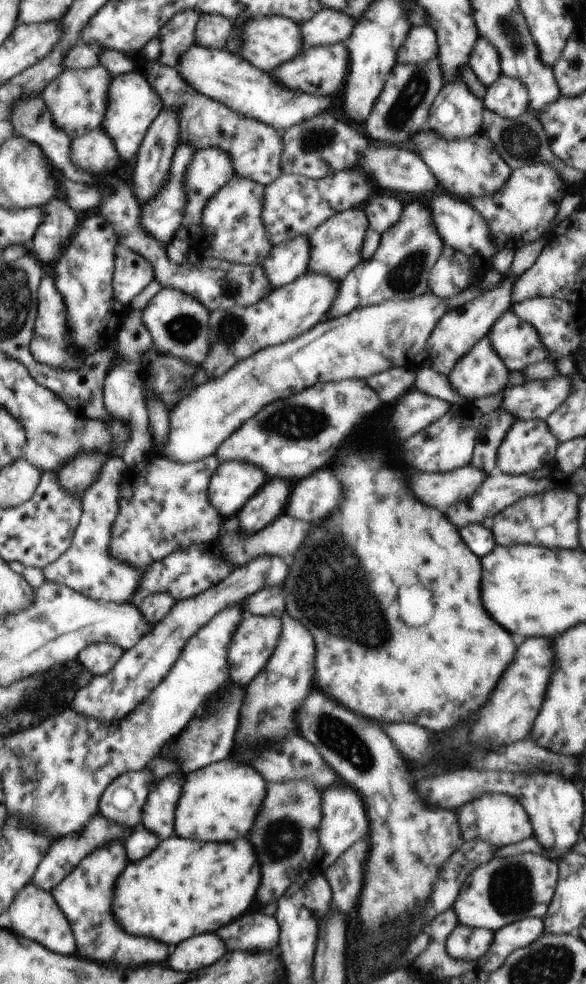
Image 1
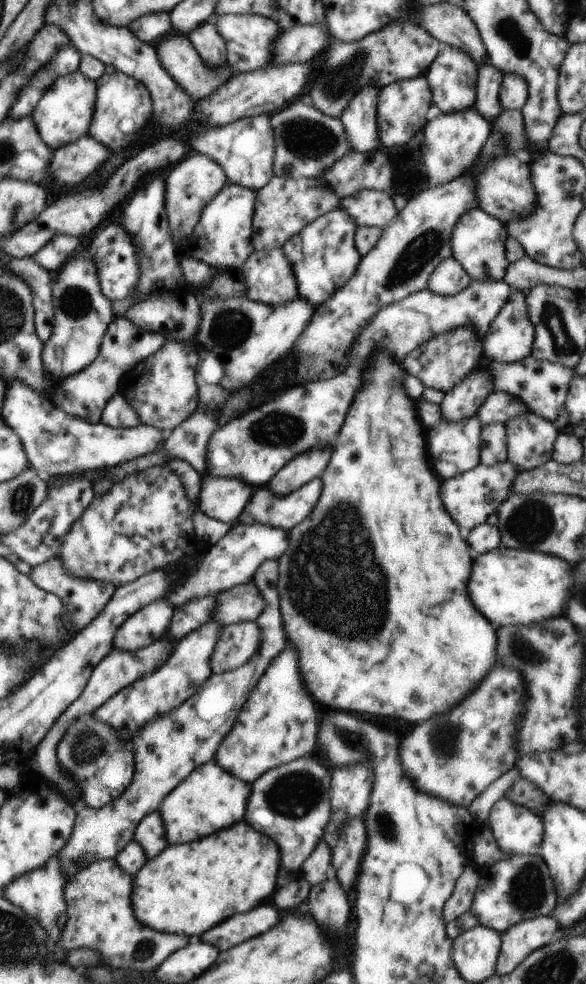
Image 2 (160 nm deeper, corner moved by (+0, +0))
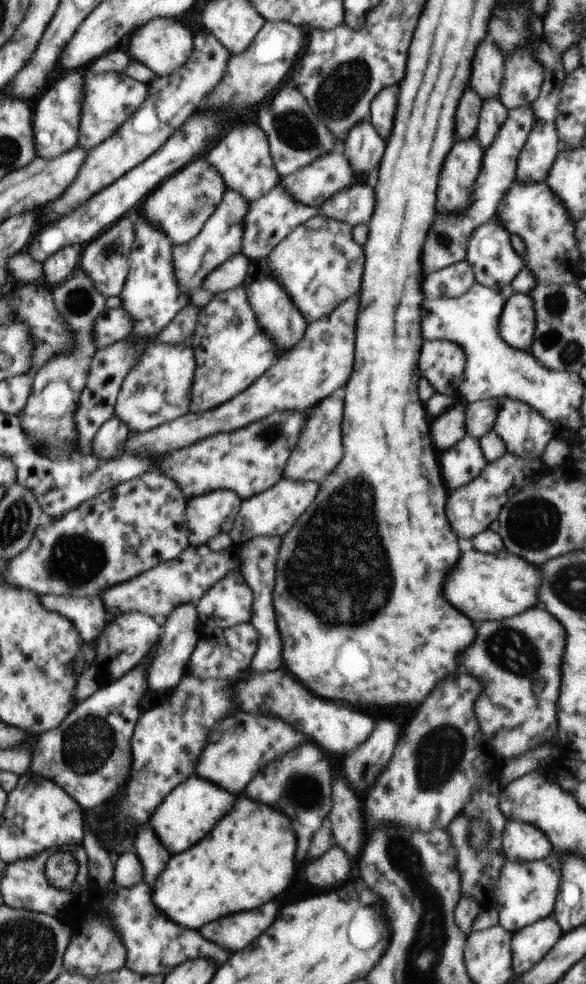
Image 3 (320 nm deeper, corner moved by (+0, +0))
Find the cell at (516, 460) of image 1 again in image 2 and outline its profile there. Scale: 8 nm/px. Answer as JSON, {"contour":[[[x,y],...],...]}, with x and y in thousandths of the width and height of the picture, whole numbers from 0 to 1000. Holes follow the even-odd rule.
{"contour":[[[894,418],[865,427],[865,467],[886,480],[903,479],[939,468],[954,437],[945,429]]]}

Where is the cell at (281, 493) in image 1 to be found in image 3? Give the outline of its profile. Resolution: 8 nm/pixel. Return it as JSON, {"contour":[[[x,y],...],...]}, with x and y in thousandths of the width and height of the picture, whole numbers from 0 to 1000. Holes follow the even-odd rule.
{"contour":[[[553,404],[529,421],[526,421],[517,436],[512,438],[507,452],[488,473],[485,485],[502,488],[539,489],[546,492],[573,476],[573,472],[584,465],[584,421],[587,421],[587,409],[577,404]]]}

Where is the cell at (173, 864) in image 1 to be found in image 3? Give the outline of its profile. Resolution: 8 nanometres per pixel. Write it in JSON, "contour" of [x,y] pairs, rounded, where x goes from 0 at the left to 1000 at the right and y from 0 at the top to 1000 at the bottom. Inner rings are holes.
{"contour":[[[406,809],[399,821],[362,841],[348,854],[331,858],[311,868],[290,872],[287,882],[276,886],[270,896],[263,898],[263,917],[273,927],[280,927],[290,935],[314,943],[338,945],[352,937],[379,933],[396,927],[416,927],[430,923],[444,923],[451,919],[485,907],[485,902],[498,896],[505,886],[505,858],[502,858],[502,843],[491,829],[457,817],[433,815],[420,809]]]}

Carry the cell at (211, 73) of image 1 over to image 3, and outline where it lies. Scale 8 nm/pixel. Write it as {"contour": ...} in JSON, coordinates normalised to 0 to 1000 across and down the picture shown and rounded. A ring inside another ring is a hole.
{"contour":[[[265,18],[229,33],[229,37],[222,39],[222,45],[218,45],[218,53],[225,59],[232,59],[235,63],[242,63],[256,71],[263,71],[270,78],[287,77],[319,64],[317,61],[329,52],[331,38],[333,36],[321,30],[321,26],[314,26],[305,19]]]}

